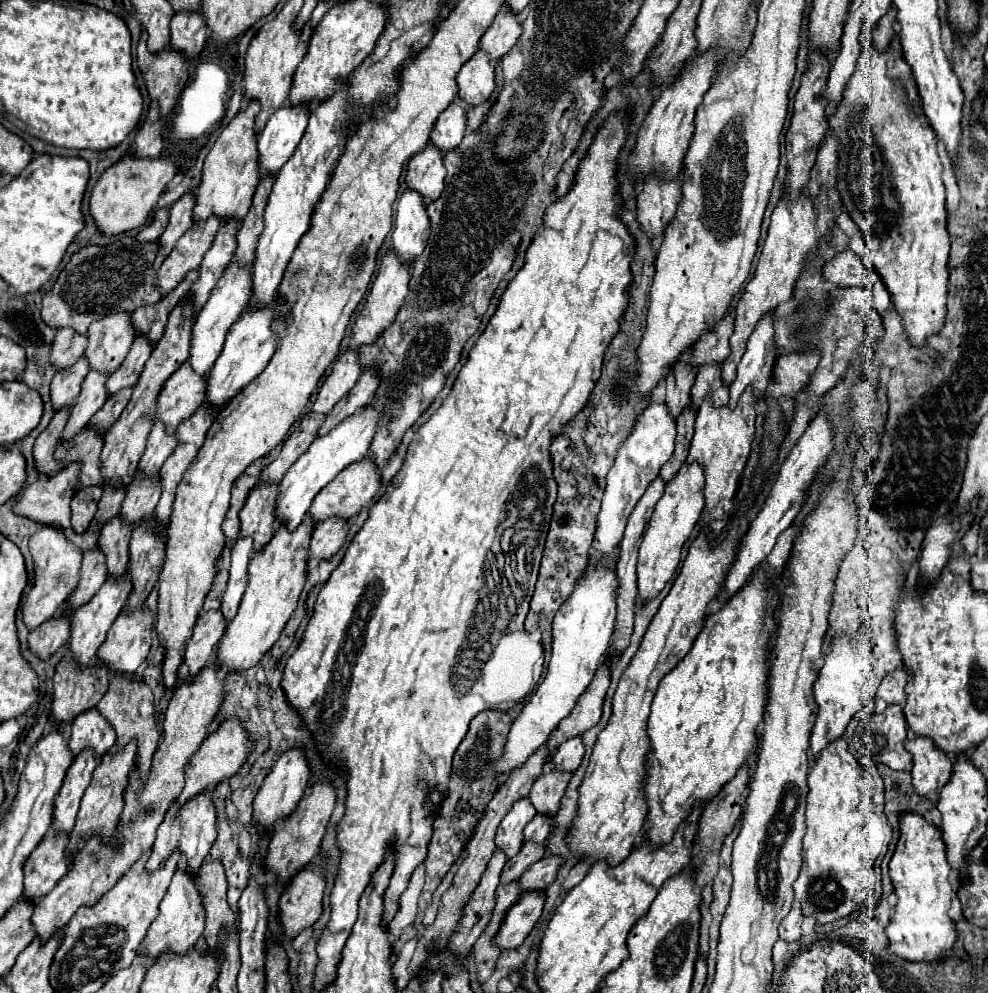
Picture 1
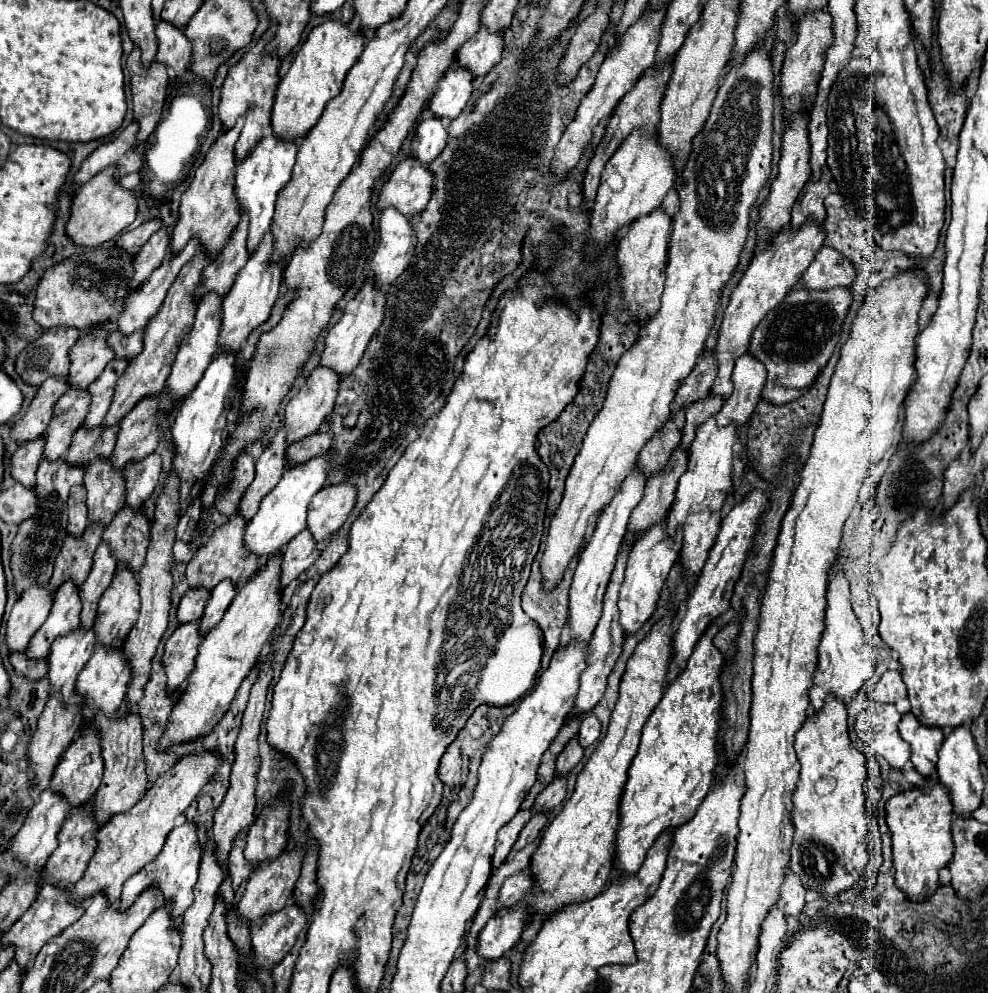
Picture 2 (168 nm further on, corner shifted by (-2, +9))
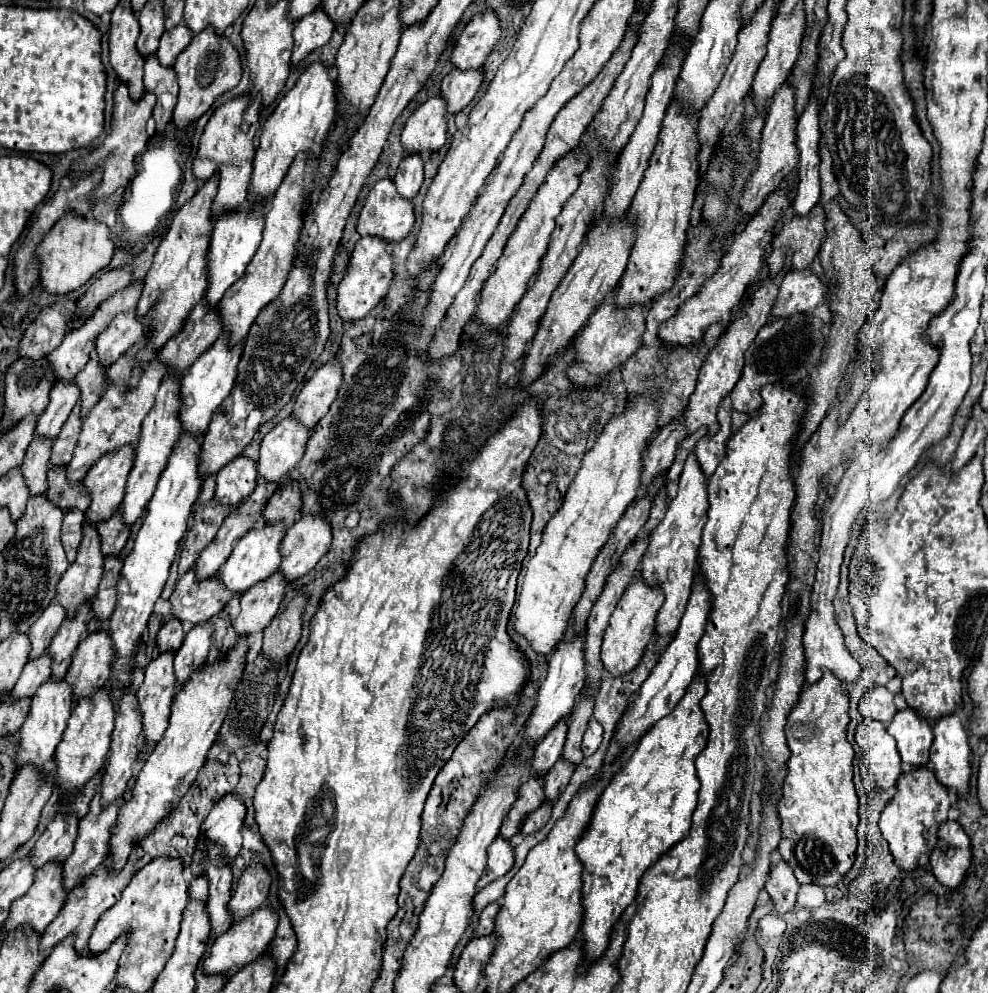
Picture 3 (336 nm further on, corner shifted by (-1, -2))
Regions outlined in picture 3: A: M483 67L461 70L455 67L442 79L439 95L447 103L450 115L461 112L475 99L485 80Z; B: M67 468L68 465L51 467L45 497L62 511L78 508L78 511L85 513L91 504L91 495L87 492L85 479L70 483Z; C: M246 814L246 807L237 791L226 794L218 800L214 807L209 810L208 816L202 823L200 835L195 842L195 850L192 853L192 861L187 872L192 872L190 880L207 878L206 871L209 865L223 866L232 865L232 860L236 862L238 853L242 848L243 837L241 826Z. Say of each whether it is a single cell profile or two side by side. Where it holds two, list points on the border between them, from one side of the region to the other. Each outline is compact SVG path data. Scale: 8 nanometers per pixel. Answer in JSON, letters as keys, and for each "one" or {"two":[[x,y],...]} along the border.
{"A":"one","B":"one","C":"one"}

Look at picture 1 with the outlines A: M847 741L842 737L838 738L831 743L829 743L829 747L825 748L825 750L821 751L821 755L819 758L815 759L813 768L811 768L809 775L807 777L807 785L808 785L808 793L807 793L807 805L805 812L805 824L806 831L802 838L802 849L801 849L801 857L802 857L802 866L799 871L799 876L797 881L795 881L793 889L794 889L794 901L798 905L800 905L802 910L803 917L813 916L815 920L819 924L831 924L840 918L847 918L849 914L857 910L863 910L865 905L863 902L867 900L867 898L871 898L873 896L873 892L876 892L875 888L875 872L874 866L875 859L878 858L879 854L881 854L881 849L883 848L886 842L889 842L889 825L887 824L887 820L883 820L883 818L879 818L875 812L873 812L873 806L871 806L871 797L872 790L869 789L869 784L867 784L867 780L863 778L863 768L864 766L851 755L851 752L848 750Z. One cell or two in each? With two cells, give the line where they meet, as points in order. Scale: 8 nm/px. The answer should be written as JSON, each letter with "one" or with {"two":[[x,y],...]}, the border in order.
{"A":"one"}

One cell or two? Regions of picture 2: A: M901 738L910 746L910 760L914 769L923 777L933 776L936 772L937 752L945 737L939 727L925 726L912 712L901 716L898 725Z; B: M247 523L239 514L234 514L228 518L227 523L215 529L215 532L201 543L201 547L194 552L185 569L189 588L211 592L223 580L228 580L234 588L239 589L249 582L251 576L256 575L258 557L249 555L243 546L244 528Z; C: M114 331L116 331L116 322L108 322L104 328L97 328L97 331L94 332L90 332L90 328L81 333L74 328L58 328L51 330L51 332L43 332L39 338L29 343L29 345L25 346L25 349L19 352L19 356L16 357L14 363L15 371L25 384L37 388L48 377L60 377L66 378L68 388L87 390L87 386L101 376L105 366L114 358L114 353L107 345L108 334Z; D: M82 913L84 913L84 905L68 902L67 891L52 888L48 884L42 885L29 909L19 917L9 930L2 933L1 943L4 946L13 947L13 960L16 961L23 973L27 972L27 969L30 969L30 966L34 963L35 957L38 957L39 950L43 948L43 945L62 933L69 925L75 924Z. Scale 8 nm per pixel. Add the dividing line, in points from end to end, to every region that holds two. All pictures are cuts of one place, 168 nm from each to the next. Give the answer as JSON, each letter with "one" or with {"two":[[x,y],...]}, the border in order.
{"A":"one","B":"one","C":{"two":[[81,333],[68,353],[69,364],[66,377]]},"D":"one"}

